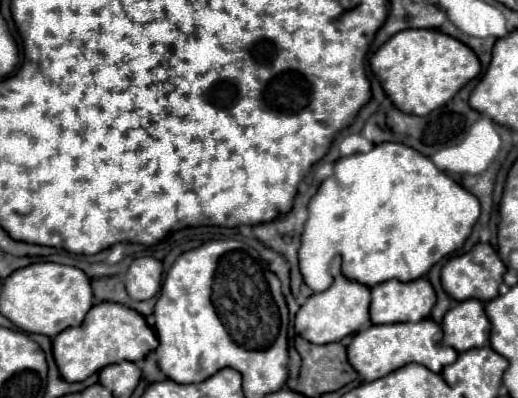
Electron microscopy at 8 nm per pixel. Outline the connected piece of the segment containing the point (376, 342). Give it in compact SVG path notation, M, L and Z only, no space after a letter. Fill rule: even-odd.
M431 318L419 322L397 322L397 324L373 324L353 336L353 342L347 346L347 358L357 370L361 380L371 382L391 374L393 370L417 362L427 366L431 372L441 372L447 364L457 360L457 352L451 346L441 344L441 326Z

